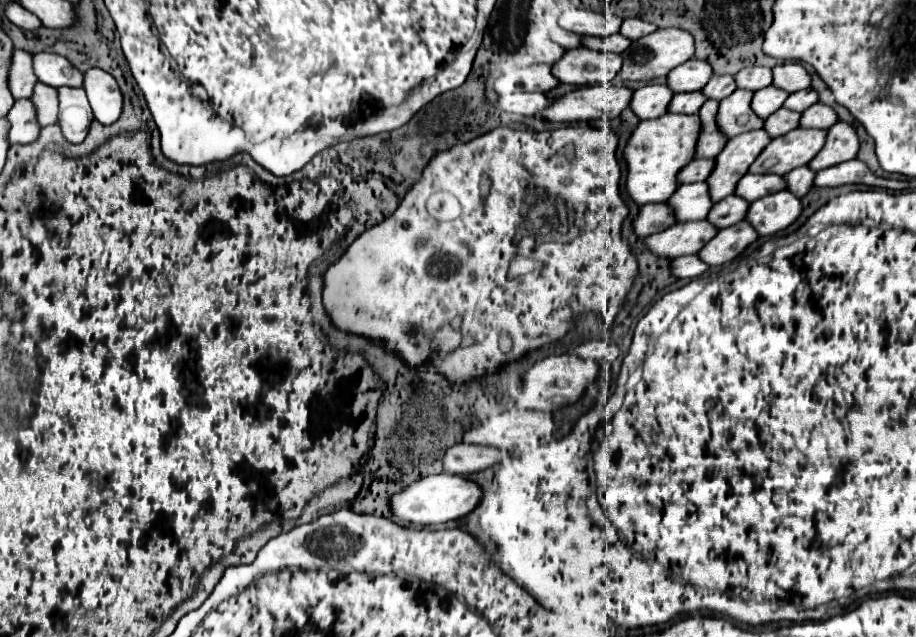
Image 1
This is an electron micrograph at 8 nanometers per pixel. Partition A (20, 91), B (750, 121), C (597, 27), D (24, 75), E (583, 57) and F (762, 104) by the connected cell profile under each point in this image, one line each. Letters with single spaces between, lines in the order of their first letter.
A D
B
C
E
F

